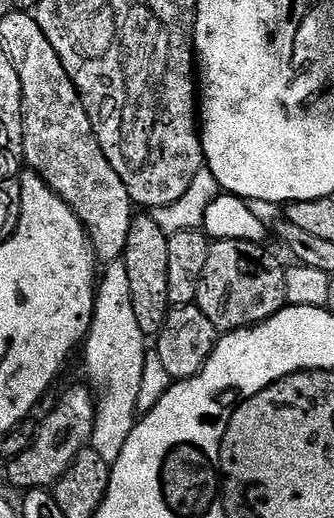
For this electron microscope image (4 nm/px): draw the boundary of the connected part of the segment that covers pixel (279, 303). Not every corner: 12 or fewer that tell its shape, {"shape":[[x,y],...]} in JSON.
{"shape":[[215,241],[196,303],[219,332],[287,305],[265,245]]}

